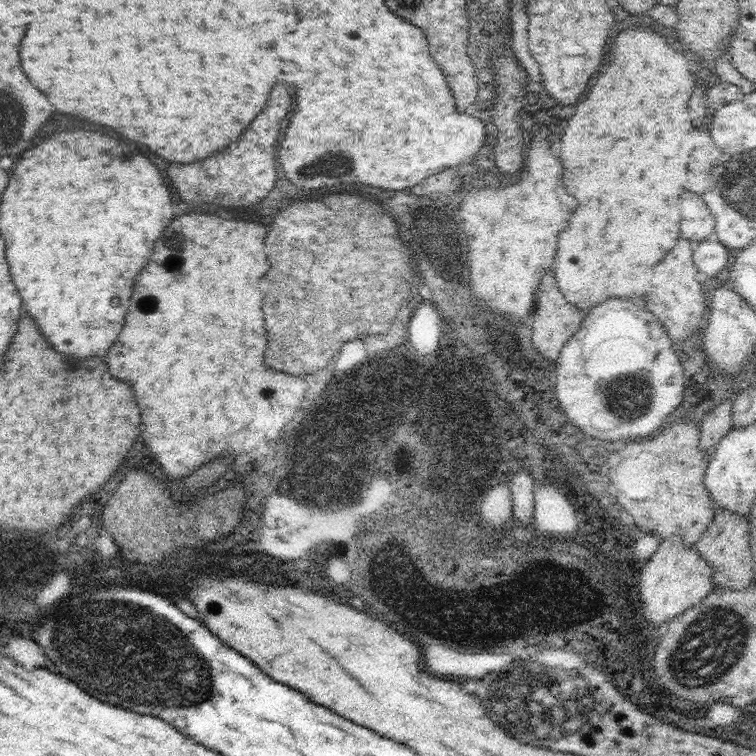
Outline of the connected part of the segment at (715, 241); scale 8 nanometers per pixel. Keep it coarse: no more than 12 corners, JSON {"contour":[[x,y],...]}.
{"contour":[[716,236],[697,244],[694,263],[707,278],[726,266],[729,248]]}

